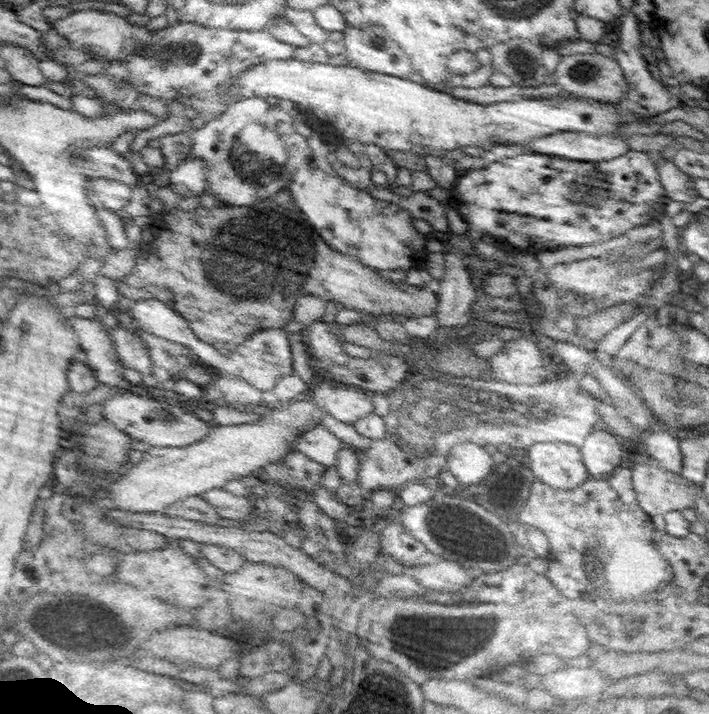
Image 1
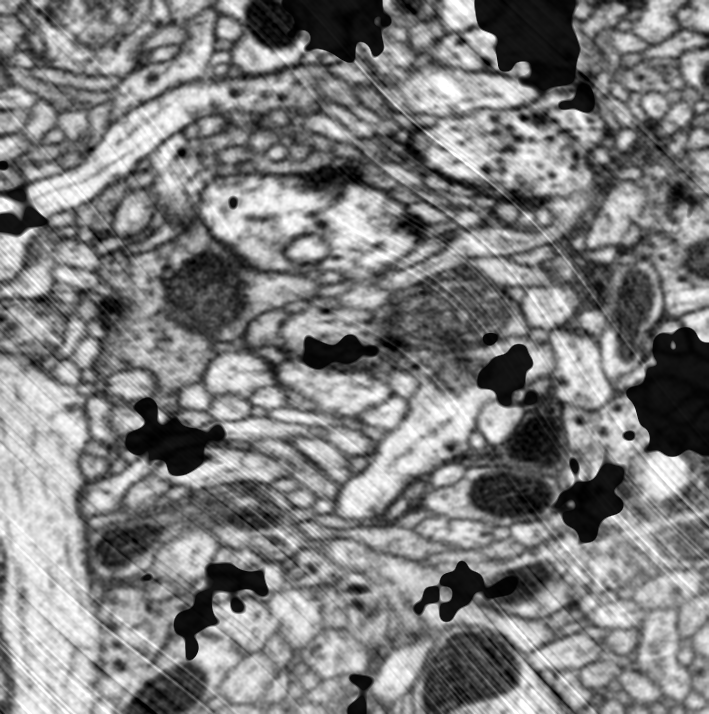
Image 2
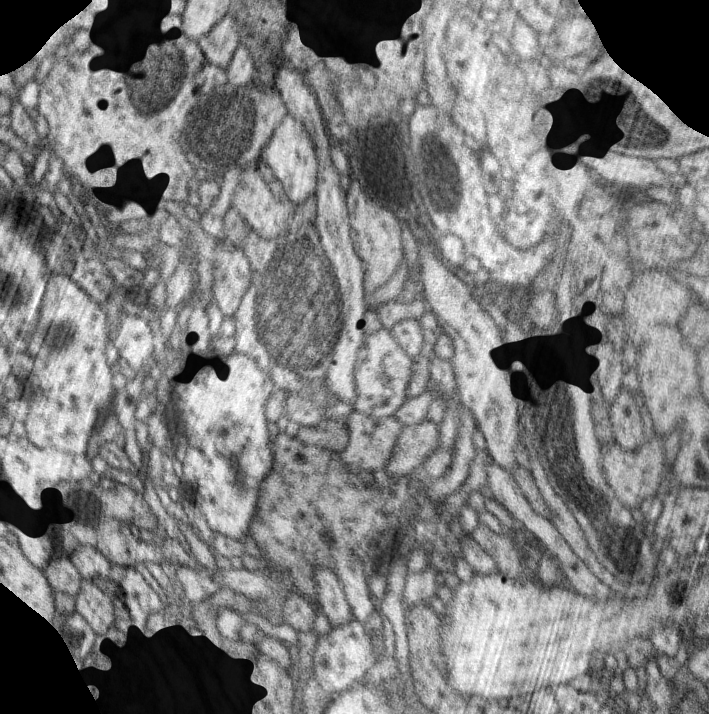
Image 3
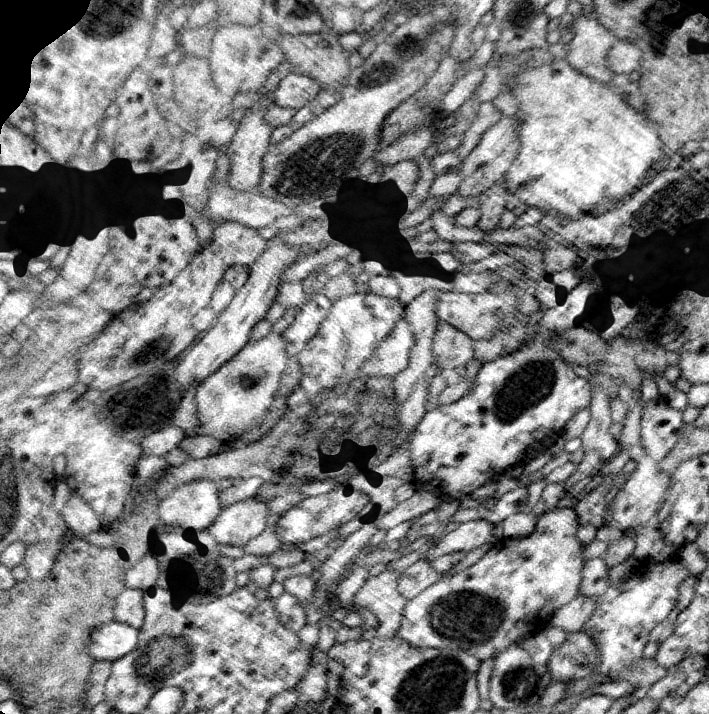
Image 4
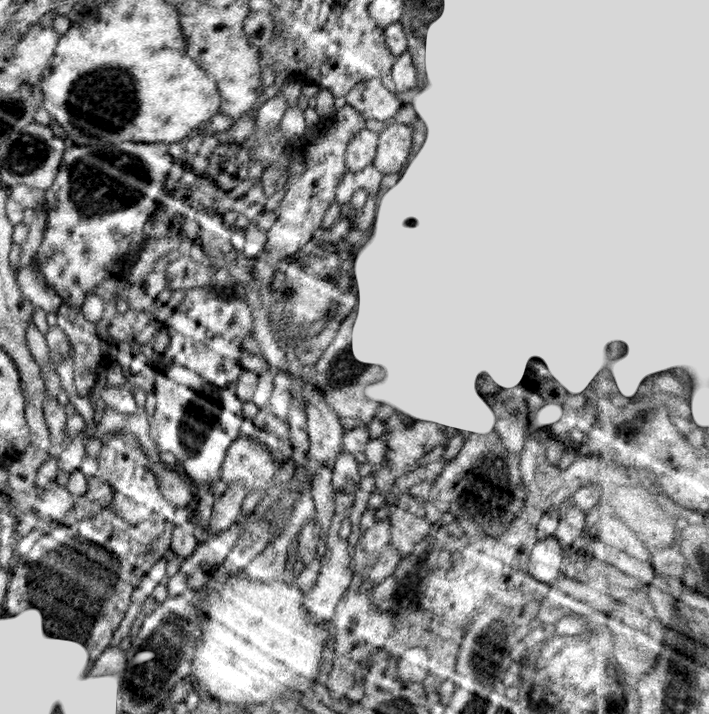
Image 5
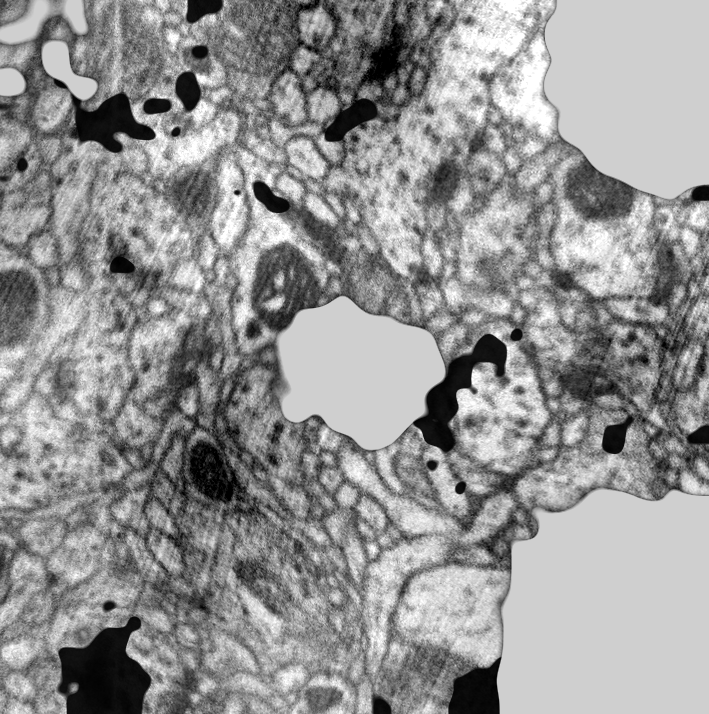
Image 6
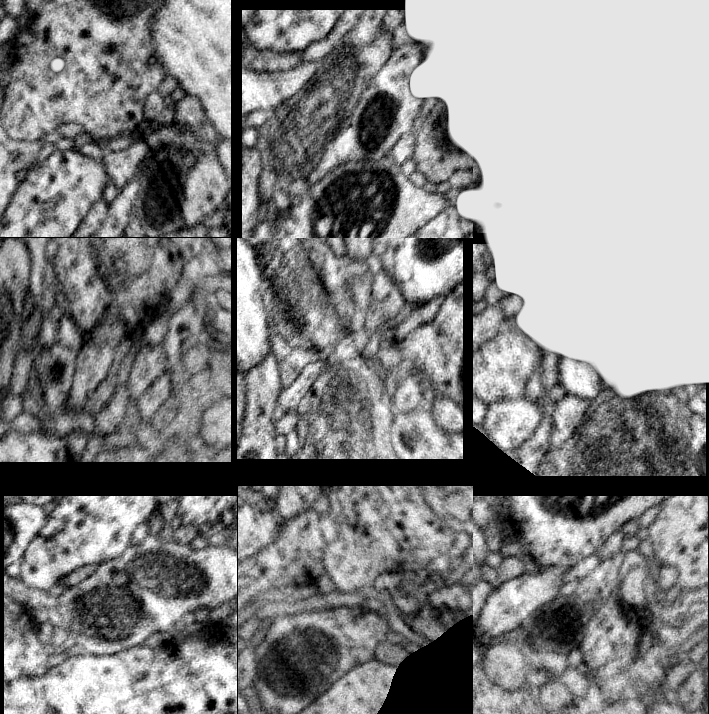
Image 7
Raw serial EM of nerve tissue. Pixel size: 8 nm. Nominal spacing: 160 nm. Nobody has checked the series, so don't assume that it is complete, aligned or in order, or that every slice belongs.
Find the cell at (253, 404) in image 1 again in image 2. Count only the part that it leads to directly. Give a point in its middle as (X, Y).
(227, 408)

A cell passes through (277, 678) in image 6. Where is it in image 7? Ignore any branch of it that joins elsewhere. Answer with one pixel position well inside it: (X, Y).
(427, 452)

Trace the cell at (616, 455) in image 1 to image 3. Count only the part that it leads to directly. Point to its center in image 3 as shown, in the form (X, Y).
(228, 125)

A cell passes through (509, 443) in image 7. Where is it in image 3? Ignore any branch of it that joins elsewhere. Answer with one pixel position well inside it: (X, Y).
(97, 5)

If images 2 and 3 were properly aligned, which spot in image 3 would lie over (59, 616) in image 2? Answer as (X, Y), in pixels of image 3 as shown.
(687, 590)

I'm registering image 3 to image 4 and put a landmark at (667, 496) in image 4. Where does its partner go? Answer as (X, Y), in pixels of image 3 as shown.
(109, 555)

